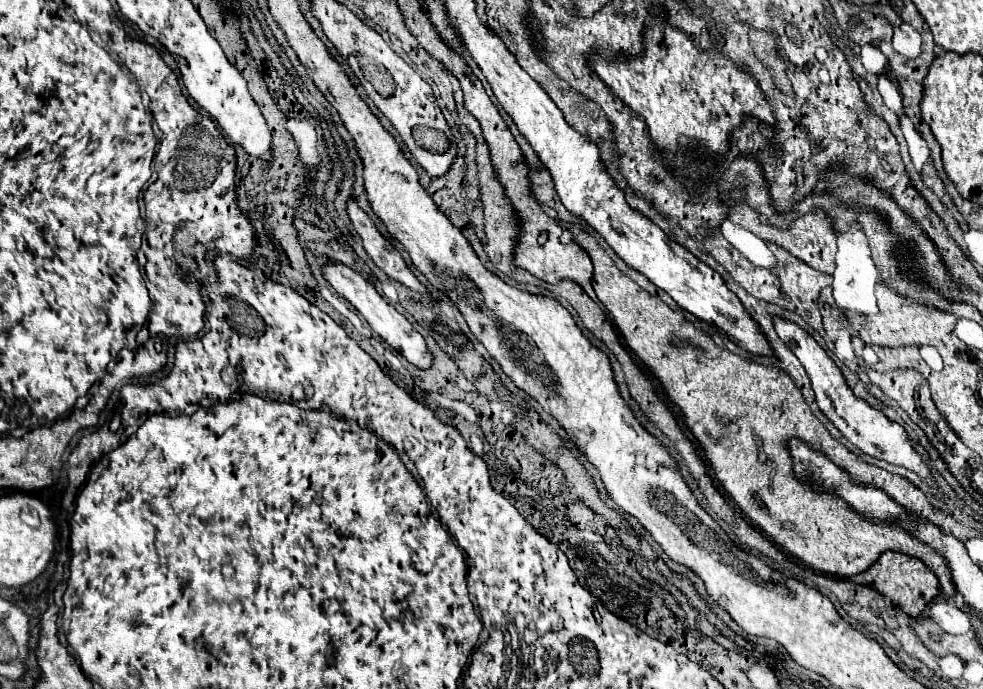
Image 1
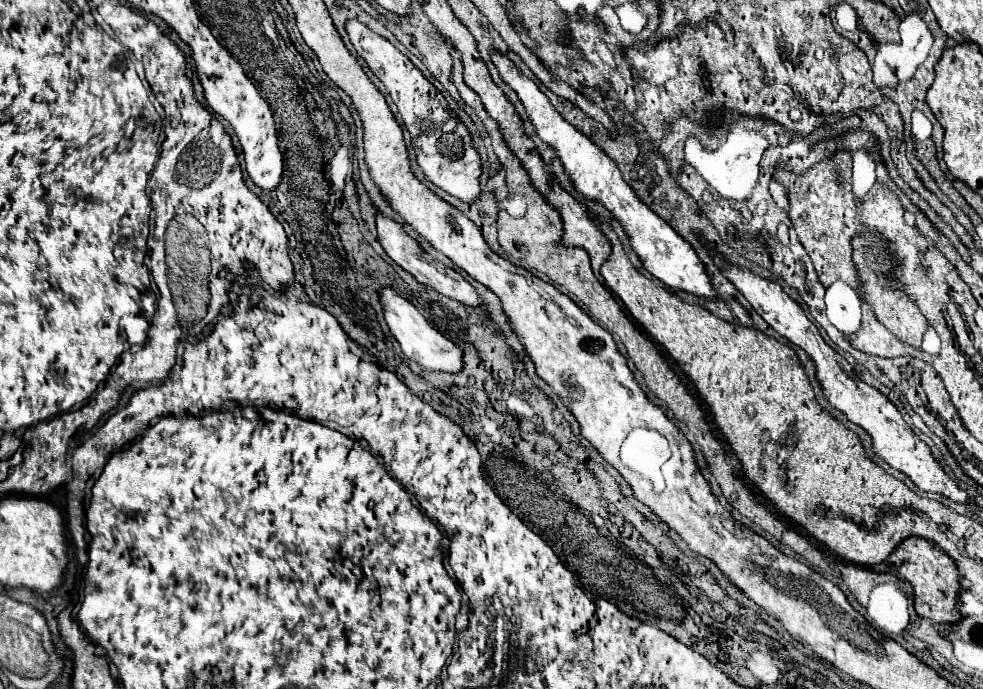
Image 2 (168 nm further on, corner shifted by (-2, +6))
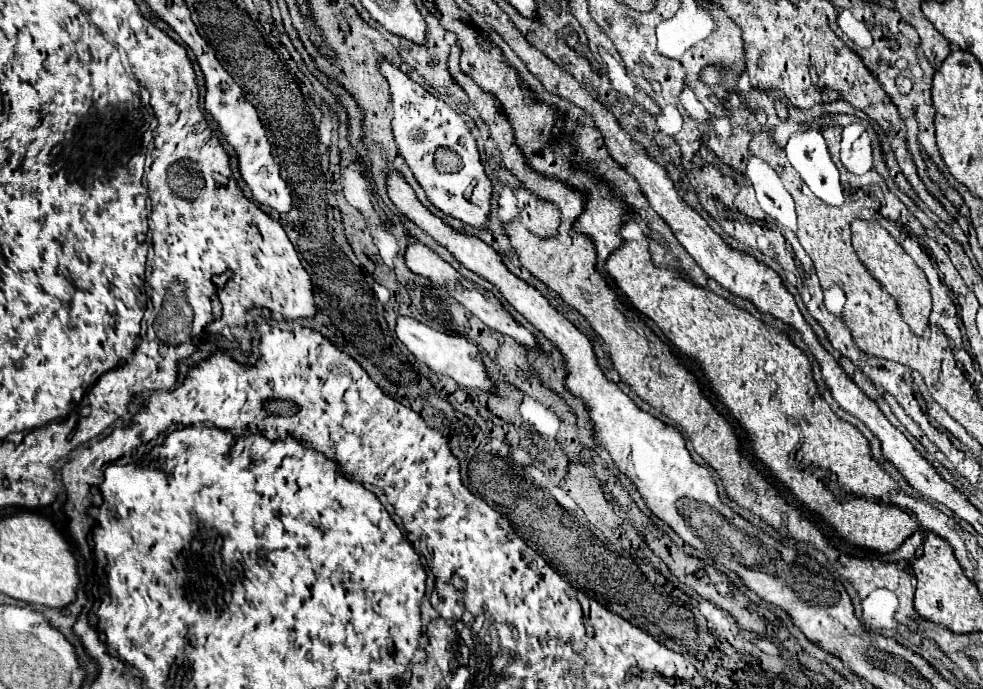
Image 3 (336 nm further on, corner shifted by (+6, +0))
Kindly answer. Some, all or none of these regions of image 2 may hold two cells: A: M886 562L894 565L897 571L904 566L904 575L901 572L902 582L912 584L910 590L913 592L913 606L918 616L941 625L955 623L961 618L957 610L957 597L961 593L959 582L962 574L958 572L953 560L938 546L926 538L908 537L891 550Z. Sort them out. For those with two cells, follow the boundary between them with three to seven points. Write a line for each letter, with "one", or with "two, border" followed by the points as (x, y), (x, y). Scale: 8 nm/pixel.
A: one

